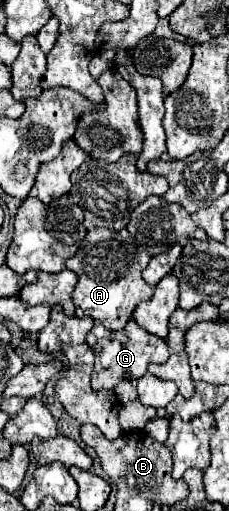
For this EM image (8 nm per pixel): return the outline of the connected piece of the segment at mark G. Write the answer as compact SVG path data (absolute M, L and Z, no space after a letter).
M131 320L127 324L127 328L121 332L107 330L99 324L87 334L87 344L95 352L95 368L91 374L93 390L115 388L121 380L137 380L147 372L149 364L163 364L169 358L167 342L159 336L149 334L145 328L139 328L139 324L135 320Z

